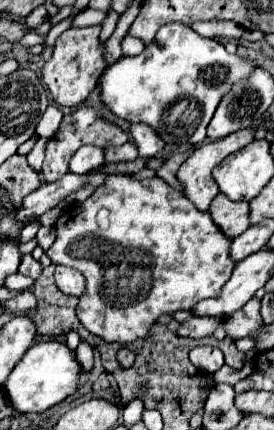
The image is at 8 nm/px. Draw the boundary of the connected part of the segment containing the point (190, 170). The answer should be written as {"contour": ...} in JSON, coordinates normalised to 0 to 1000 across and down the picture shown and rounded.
{"contour":[[[880,300],[814,319],[799,328],[741,333],[712,356],[653,388],[646,416],[668,435],[668,453],[712,472],[726,491],[755,491],[777,458],[799,449],[792,426],[770,412],[785,384],[799,384],[828,360],[872,351],[923,328],[923,300]]]}

